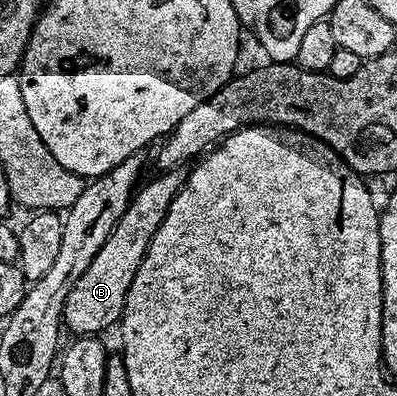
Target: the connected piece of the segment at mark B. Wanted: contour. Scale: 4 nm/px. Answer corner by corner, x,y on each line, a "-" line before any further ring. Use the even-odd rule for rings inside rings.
181,167
159,171
155,180
147,179
135,191
130,205
124,210
124,214
120,214
120,222
116,222
108,242
104,242
104,246
100,246
96,253
96,258
92,258
92,266
88,266
88,270
84,270
80,278
76,278
76,286
68,290
62,322
67,329
74,331
75,337
98,336
105,328
110,328
113,324
115,327
121,321
126,312
126,299
132,278
136,278
136,270
140,270
148,246
156,230
160,230
160,222
164,222
176,194
187,178
187,173
182,171

